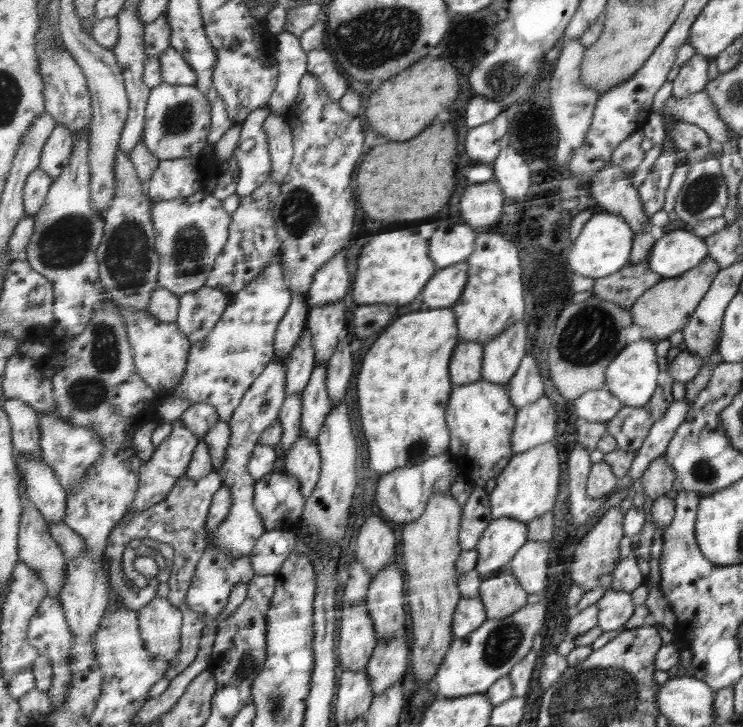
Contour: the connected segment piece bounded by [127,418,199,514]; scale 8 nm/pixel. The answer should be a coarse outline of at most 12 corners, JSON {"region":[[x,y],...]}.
{"region":[[181,418],[139,467],[132,512],[164,500],[199,441]]}

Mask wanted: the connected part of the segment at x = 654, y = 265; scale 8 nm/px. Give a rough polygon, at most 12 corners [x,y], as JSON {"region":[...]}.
{"region":[[673,225],[655,240],[648,265],[664,278],[695,269],[705,239]]}

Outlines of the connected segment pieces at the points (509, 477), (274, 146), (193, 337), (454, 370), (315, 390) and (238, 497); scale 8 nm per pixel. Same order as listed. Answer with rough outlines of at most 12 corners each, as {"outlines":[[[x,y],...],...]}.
{"outlines":[[[558,450],[514,454],[496,477],[492,518],[527,523],[552,511]],[[271,112],[268,136],[272,180],[292,168],[293,134],[282,114]],[[206,285],[180,295],[179,329],[206,339],[231,295]],[[459,340],[450,366],[454,386],[482,378],[482,343]],[[326,361],[302,392],[301,434],[316,442],[331,414]],[[274,358],[228,421],[220,474],[230,516],[210,544],[250,555],[269,526],[253,506],[247,465],[286,398],[287,361]]]}

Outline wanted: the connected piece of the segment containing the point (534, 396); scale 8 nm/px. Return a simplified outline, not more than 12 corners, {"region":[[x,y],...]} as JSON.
{"region":[[531,355],[523,358],[506,388],[517,408],[544,394],[540,368]]}

